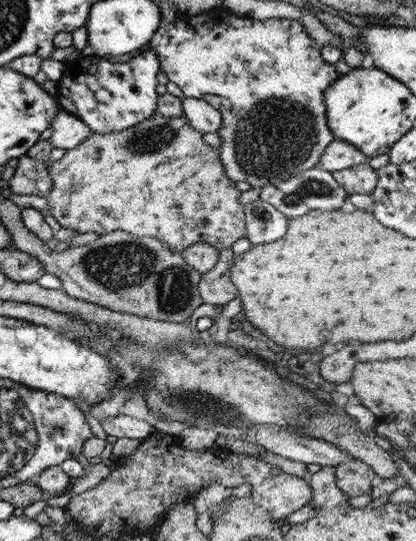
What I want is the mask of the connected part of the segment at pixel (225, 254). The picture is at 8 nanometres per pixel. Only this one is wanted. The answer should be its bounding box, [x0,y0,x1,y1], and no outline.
[197,248,237,306]

